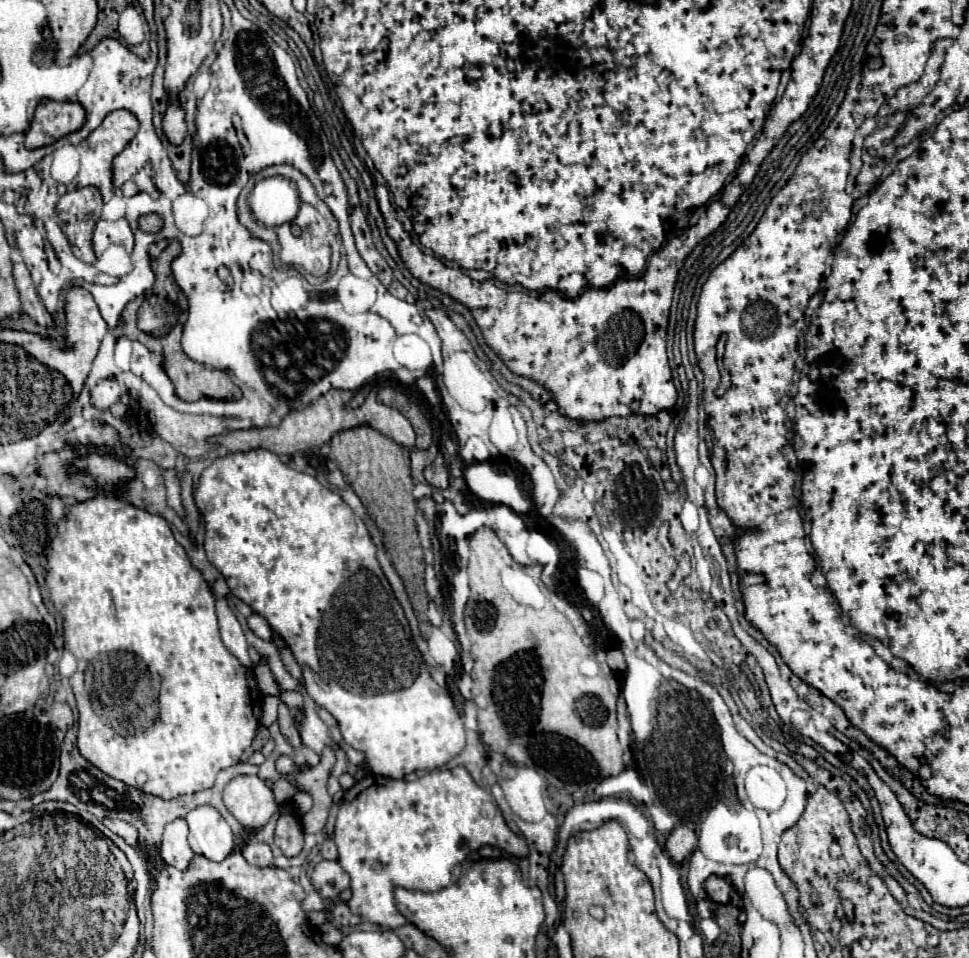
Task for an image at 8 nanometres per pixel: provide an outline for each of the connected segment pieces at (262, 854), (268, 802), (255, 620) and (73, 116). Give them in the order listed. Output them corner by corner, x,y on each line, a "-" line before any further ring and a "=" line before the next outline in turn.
251,842
243,850
243,856
253,866
271,866
273,864
273,852
267,842
=
255,774
235,776
223,790
223,802
245,828
265,826
277,810
273,790
=
253,613
247,618
247,624
249,628
254,632
259,638
271,641
272,640
272,630
267,621
258,614
=
41,100
25,134
25,148
35,150
57,142
85,124
85,110
77,102

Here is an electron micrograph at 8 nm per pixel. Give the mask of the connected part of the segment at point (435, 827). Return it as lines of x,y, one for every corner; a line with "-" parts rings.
463,766
451,770
433,770
417,780
393,780
379,774
367,774
355,782
351,790
345,790
345,796
339,804
339,814
335,820
333,842
337,844
339,864
351,878
353,898
347,902
351,912
381,926
381,928
399,928
407,924
407,918
395,906
395,888
403,886
409,890
433,892
451,884
451,872
457,862
467,858
467,852
479,850
485,844
497,846
499,850
523,858
529,854
527,844
521,836
513,834
503,822
501,810
497,808
493,796
477,786

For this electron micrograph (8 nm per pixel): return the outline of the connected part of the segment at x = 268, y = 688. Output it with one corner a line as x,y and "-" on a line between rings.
261,658
261,662
253,668
253,674
255,674
255,680
257,680
257,686
263,694
273,694
273,696
279,696
279,690
277,690
277,684
273,680
273,674
269,670
269,664
267,664
267,658

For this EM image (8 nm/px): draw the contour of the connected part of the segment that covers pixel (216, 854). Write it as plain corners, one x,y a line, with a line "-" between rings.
197,806
185,816
189,824
189,846
209,860
225,860
233,852
233,832
213,806

